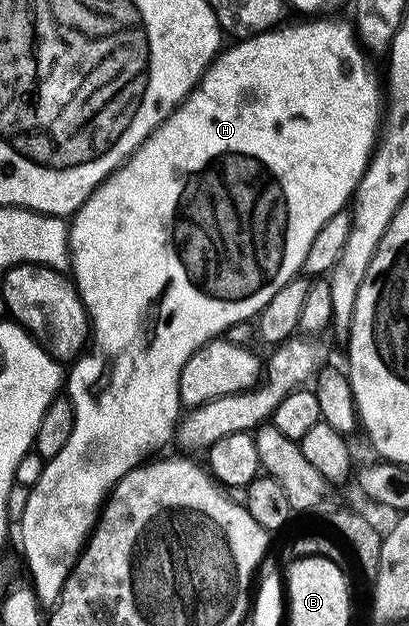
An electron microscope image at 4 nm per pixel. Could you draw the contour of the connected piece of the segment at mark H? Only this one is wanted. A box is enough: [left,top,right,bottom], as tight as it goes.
[19,18,383,610]

